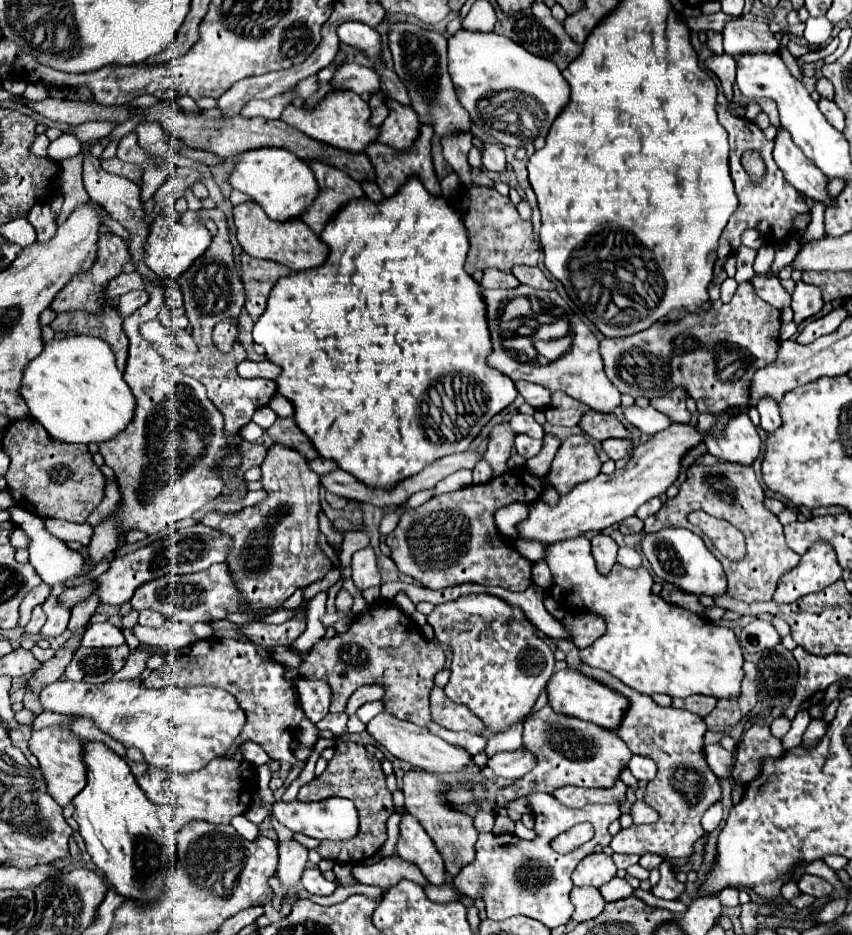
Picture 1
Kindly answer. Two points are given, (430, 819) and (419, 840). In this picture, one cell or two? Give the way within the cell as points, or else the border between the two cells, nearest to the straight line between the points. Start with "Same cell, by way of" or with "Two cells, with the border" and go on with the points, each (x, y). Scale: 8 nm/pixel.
Two cells, with the border (408, 812), (409, 815), (417, 819), (427, 832), (427, 835), (433, 840), (437, 851), (439, 851), (443, 858), (446, 872)

